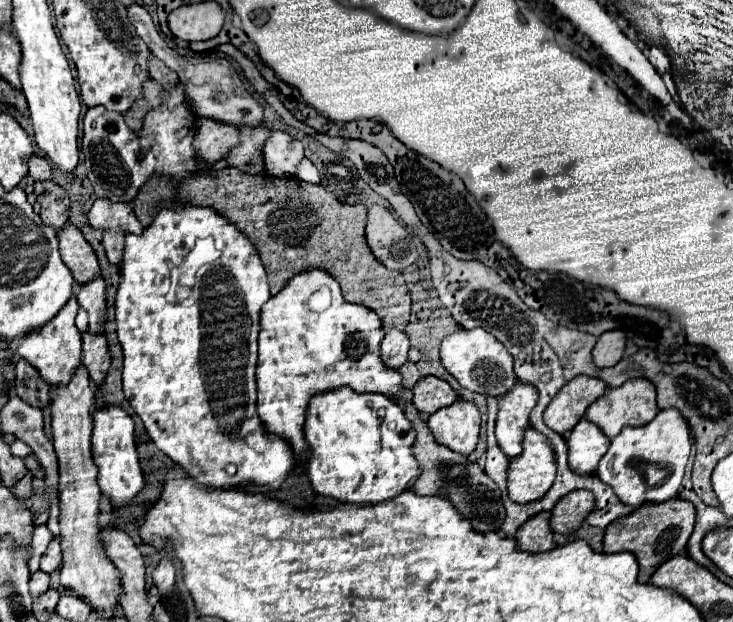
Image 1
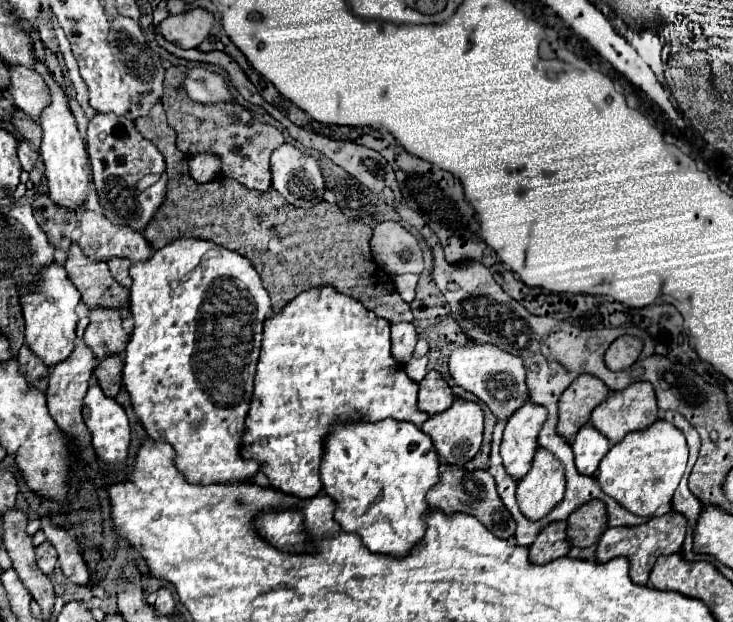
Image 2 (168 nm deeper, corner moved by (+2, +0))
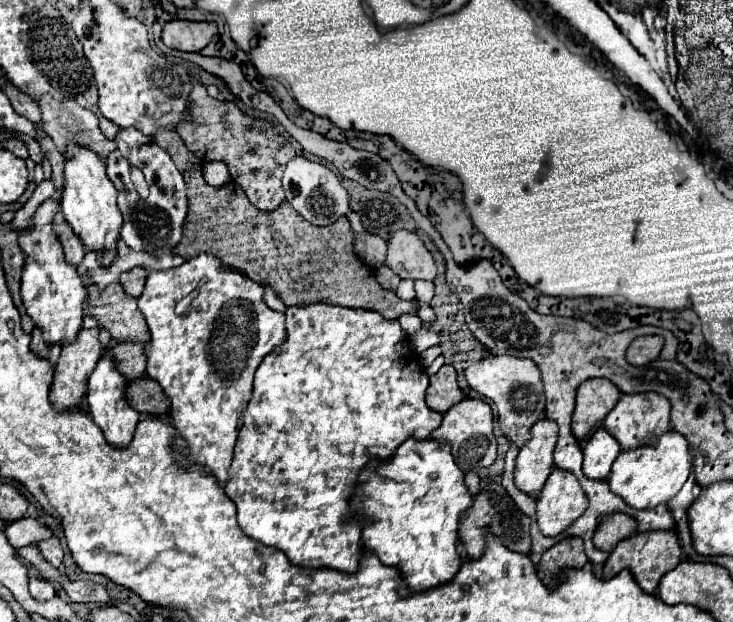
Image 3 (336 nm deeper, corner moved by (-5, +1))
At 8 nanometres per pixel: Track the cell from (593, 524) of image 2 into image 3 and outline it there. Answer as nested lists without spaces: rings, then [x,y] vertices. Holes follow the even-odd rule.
[[[615,511],[601,519],[593,535],[593,543],[601,551],[611,551],[619,541],[631,537],[633,533],[637,533],[637,521],[621,511]]]

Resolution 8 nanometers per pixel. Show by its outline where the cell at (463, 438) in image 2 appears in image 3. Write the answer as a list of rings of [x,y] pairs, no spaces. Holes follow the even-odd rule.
[[[463,399],[453,405],[445,415],[443,423],[431,435],[437,441],[447,441],[451,445],[455,463],[461,471],[471,471],[479,467],[489,467],[497,457],[497,443],[493,435],[493,411],[483,399]]]

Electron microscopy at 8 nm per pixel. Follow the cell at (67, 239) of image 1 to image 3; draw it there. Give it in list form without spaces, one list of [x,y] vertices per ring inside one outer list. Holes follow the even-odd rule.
[[[83,273],[89,291],[89,315],[99,321],[99,327],[107,329],[117,341],[139,341],[149,339],[147,323],[137,307],[137,299],[127,295],[121,283],[111,283],[105,289],[93,287],[89,275]]]

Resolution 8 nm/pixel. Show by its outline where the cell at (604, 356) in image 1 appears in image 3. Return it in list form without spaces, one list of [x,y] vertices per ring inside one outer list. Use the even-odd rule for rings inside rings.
[[[643,335],[643,337],[637,337],[629,345],[629,349],[625,353],[625,359],[631,365],[647,365],[649,361],[657,359],[661,347],[663,347],[663,337],[659,337],[659,335]]]

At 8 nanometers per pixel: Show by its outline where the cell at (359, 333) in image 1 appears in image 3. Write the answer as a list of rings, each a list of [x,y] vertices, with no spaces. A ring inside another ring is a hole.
[[[313,303],[305,307],[289,307],[287,309],[287,339],[281,347],[273,351],[273,355],[267,355],[265,361],[261,363],[261,369],[257,369],[255,375],[255,387],[253,387],[253,397],[247,405],[245,417],[243,417],[243,427],[239,431],[239,439],[235,445],[235,455],[231,461],[229,469],[229,481],[225,485],[225,493],[229,491],[229,497],[237,505],[237,523],[243,529],[245,535],[251,539],[281,549],[293,565],[301,567],[331,567],[337,571],[353,573],[357,571],[357,561],[359,561],[359,551],[363,549],[361,545],[361,527],[357,521],[351,521],[351,511],[349,511],[349,493],[353,489],[353,483],[357,479],[357,471],[373,457],[377,459],[387,459],[395,453],[397,445],[401,445],[407,437],[415,439],[427,439],[433,429],[441,425],[443,415],[429,409],[425,403],[425,393],[429,387],[429,377],[417,365],[401,353],[401,347],[405,343],[405,335],[401,333],[399,321],[387,321],[383,315],[369,311],[369,309],[345,309],[339,305],[327,305],[327,303]]]

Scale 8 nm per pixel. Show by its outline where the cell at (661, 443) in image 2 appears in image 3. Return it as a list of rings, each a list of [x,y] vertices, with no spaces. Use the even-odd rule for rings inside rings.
[[[667,431],[657,437],[653,445],[641,445],[637,449],[621,451],[609,473],[609,487],[613,493],[625,499],[627,505],[635,509],[653,509],[667,503],[677,495],[691,473],[691,451],[687,439],[677,431]]]

